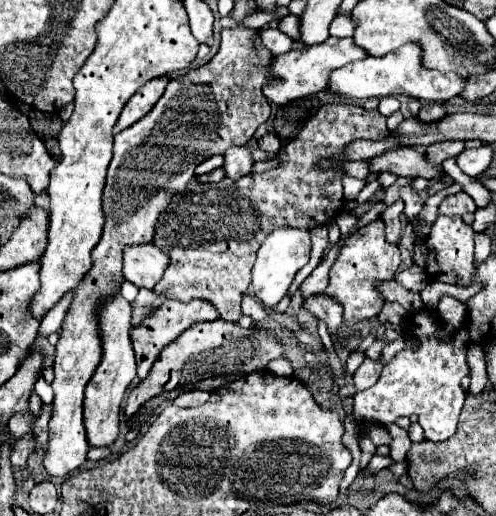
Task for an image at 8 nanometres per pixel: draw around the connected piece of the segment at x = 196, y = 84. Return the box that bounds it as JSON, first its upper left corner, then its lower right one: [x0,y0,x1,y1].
[44,26,276,476]

